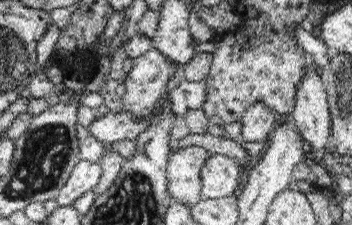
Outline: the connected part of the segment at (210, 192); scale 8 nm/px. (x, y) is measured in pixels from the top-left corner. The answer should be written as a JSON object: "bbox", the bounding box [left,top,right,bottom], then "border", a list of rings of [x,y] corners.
{"bbox":[201,154,239,199],"border":[[[212,154],[201,171],[203,197],[219,199],[233,196],[239,187],[239,163],[223,154]]]}

